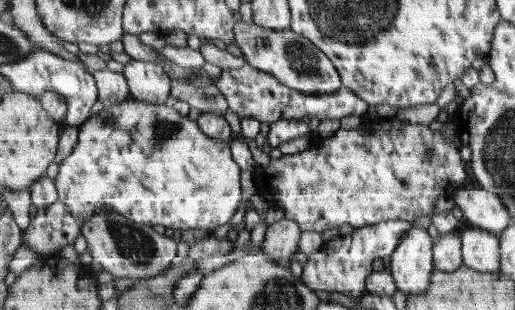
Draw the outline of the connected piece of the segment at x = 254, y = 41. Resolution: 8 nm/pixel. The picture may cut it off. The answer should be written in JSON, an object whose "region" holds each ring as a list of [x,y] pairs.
{"region":[[[240,22],[235,26],[236,44],[253,68],[274,75],[281,84],[306,95],[324,95],[340,92],[342,77],[333,61],[308,38],[292,30],[274,31],[254,22]]]}

